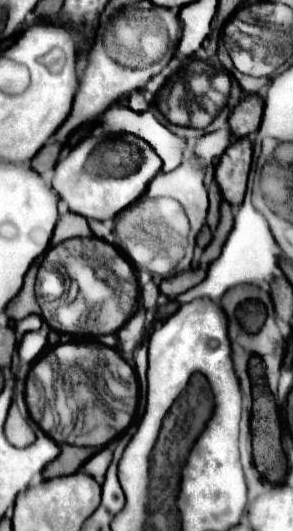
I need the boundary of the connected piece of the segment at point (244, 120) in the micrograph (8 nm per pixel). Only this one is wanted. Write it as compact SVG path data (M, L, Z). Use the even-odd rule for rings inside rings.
M250 95L244 97L236 109L232 111L228 123L230 123L230 133L240 139L240 137L248 137L250 133L254 133L260 127L260 119L262 119L262 109L264 109L264 101L258 95Z

